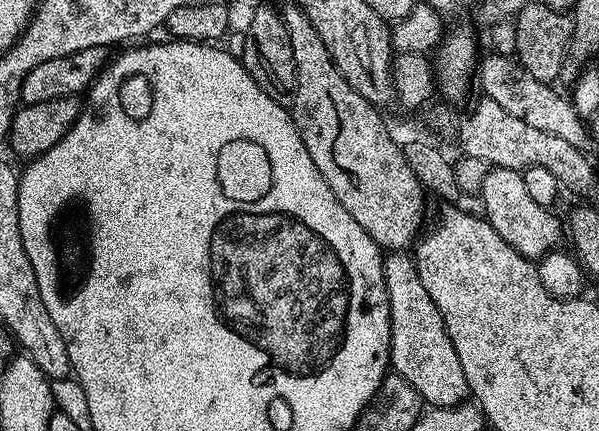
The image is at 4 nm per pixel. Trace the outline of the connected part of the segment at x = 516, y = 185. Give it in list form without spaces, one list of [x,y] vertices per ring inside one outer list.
[[[490,167],[482,180],[480,198],[482,208],[480,211],[484,219],[489,221],[495,234],[499,234],[499,238],[503,238],[507,246],[519,250],[521,256],[536,261],[546,252],[554,251],[560,245],[557,243],[561,240],[561,228],[563,232],[562,221],[560,224],[552,216],[554,213],[550,209],[539,206],[539,202],[531,199],[527,186],[523,186],[523,178],[518,169]]]

